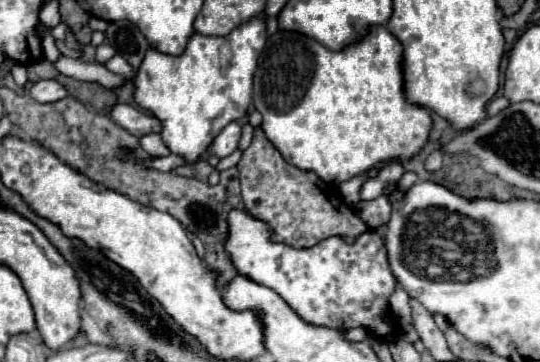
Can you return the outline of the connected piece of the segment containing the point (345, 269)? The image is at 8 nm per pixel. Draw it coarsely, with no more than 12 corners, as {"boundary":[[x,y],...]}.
{"boundary":[[231,210],[225,252],[305,322],[391,338],[385,240],[273,242]]}

